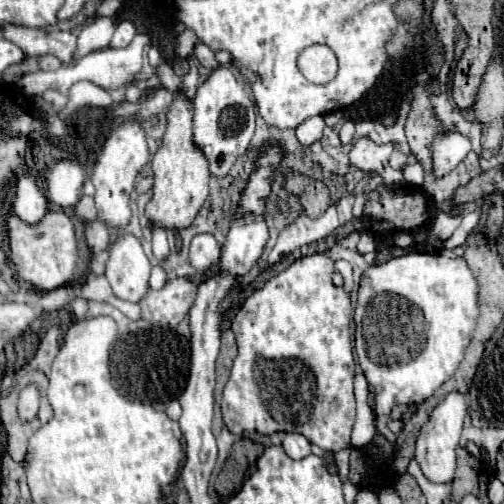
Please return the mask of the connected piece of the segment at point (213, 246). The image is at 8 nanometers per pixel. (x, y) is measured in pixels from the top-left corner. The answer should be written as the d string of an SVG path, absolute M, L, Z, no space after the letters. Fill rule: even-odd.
M197 234L191 240L189 264L195 270L205 270L205 268L219 262L219 252L221 252L221 246L213 234Z

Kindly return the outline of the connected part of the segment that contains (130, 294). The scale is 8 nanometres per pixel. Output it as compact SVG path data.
M131 234L129 236L117 236L109 254L111 254L111 258L107 262L105 276L107 276L115 296L121 300L139 302L149 292L149 272L151 272L151 264L149 264L149 260L141 248L141 242Z

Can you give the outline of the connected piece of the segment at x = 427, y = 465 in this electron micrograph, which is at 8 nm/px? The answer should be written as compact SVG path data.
M451 392L451 394L445 396L445 400L441 400L435 406L435 410L431 412L429 420L423 424L423 428L417 436L415 460L417 460L419 468L423 470L425 478L433 484L447 484L455 476L455 448L457 448L459 438L461 438L465 414L467 414L465 396L457 394L457 392Z

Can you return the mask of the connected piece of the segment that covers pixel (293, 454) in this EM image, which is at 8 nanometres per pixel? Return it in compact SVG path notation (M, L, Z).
M287 434L283 440L283 450L289 458L301 460L311 454L311 442L301 434Z

